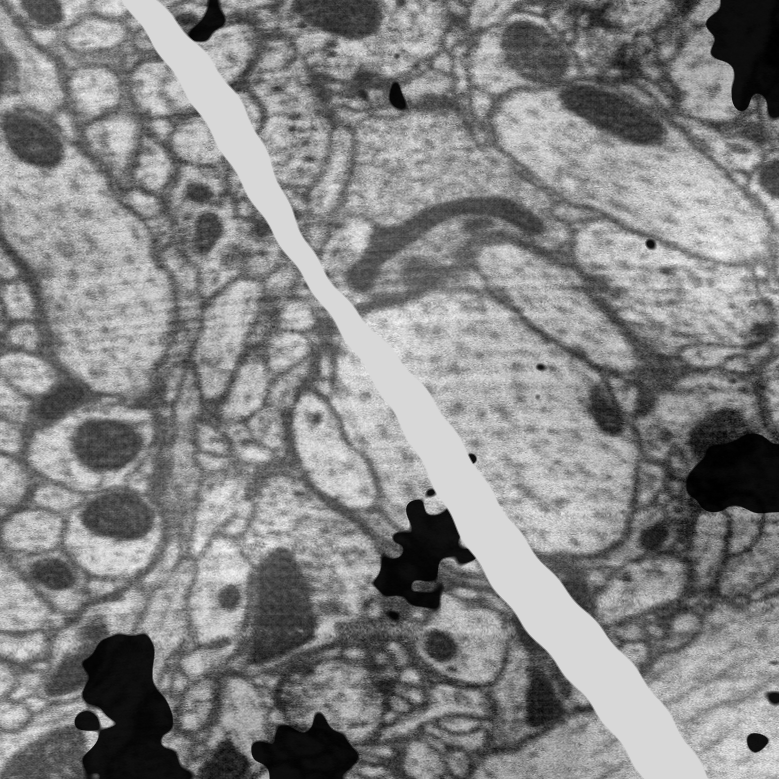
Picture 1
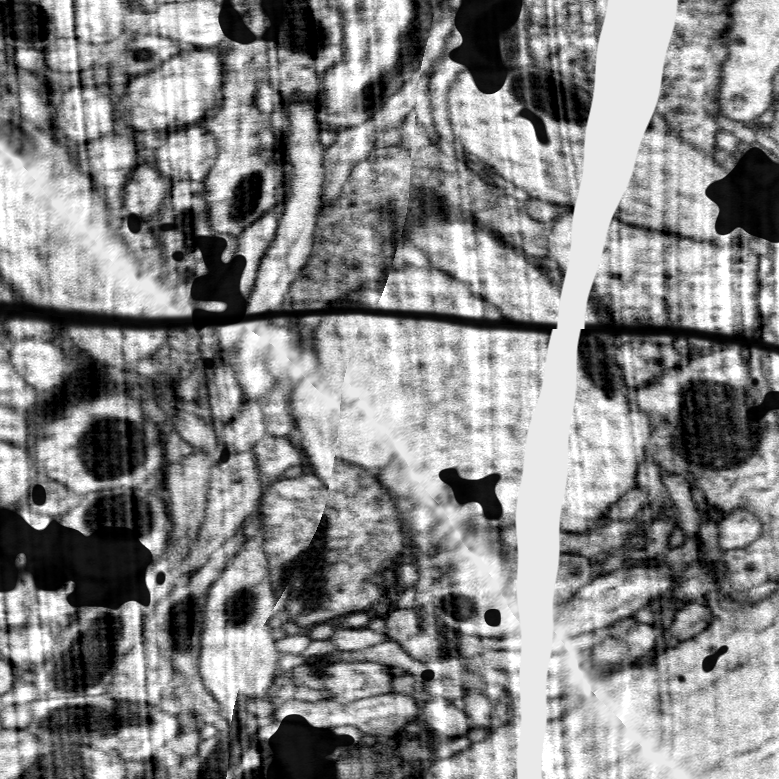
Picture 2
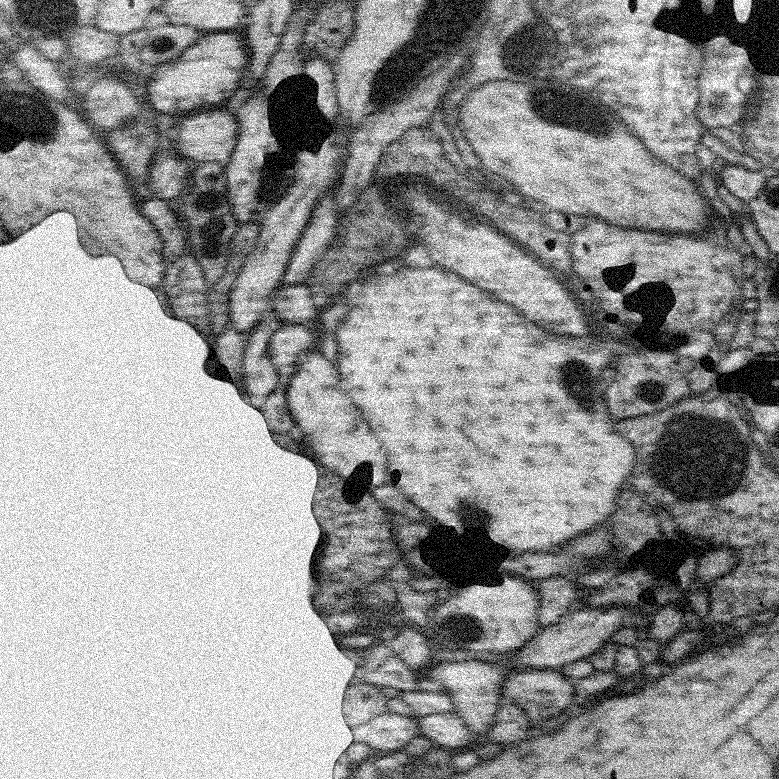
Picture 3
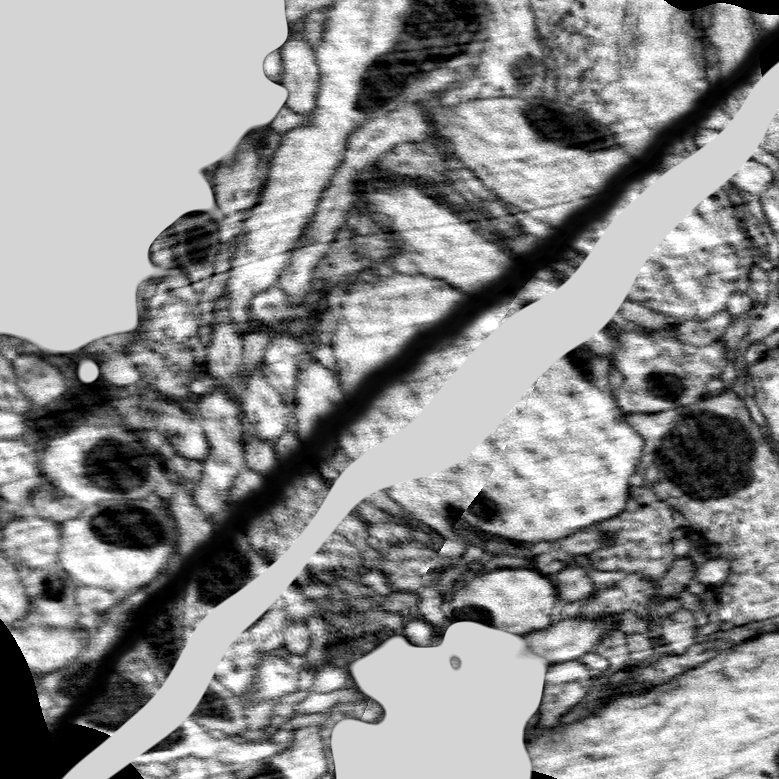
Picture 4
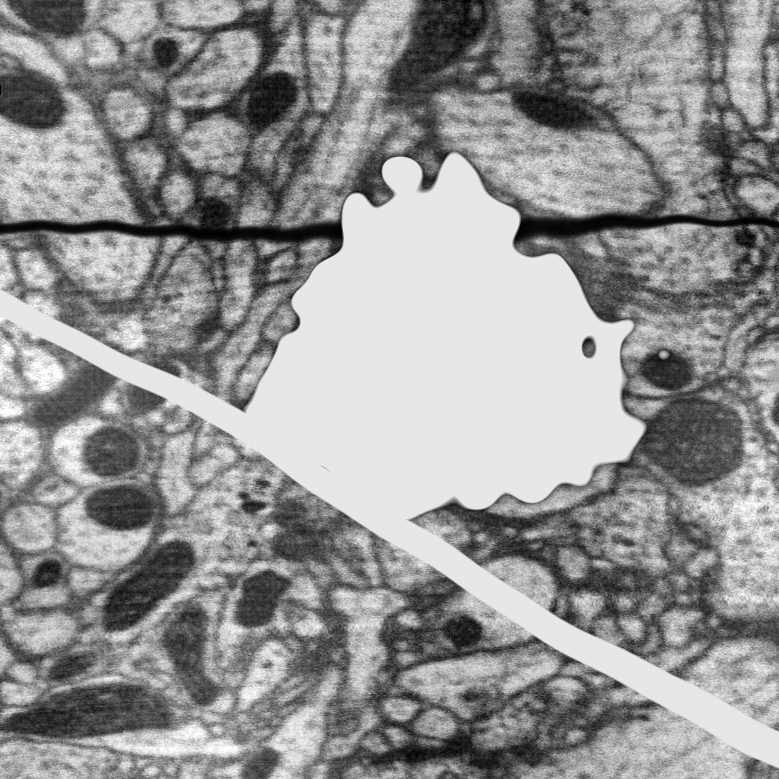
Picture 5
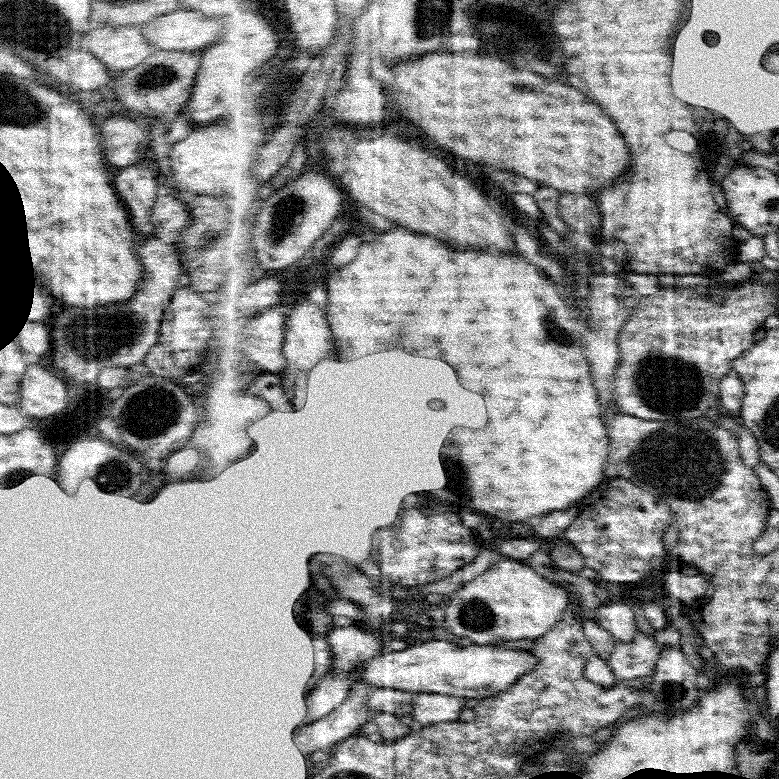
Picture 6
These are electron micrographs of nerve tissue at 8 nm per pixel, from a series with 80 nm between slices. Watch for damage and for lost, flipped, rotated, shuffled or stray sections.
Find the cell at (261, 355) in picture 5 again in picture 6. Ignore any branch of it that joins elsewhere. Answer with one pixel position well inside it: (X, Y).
(233, 424)

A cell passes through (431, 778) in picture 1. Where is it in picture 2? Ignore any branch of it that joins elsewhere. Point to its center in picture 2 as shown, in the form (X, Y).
(441, 716)

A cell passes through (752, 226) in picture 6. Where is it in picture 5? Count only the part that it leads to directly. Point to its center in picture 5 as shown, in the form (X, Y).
(762, 197)

